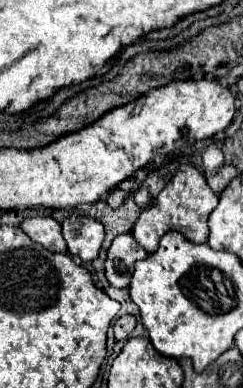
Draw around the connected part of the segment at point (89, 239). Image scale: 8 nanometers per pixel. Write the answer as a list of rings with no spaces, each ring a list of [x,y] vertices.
[[[71,214],[63,220],[63,238],[71,254],[83,262],[93,262],[103,244],[103,224],[91,216]]]

